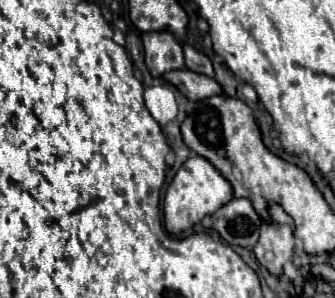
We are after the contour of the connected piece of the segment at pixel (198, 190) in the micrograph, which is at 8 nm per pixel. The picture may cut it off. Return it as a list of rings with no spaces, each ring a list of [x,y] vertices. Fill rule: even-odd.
[[[195,154],[187,158],[187,162],[179,168],[179,172],[175,174],[173,182],[167,188],[165,202],[163,202],[165,226],[169,232],[183,232],[193,224],[201,222],[203,216],[213,214],[217,208],[221,208],[221,204],[227,204],[231,198],[233,198],[233,188],[225,180],[225,176],[221,176],[221,172],[217,172],[217,168],[209,164],[209,160]]]

